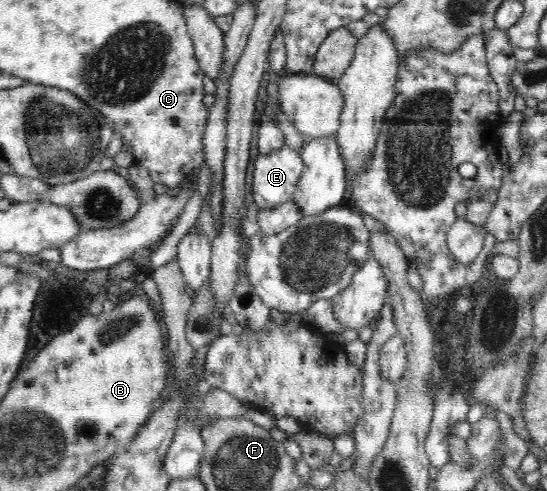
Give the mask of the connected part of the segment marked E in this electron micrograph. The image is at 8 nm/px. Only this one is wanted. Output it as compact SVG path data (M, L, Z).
M285 144L276 152L259 154L254 165L252 197L256 207L272 209L293 198L304 170L299 151Z

